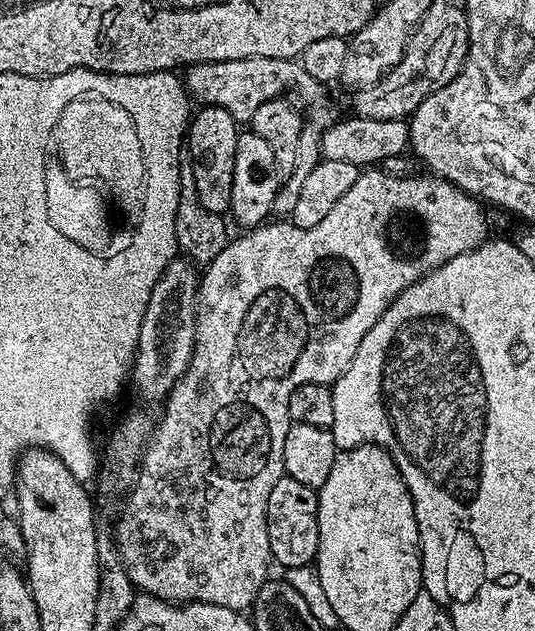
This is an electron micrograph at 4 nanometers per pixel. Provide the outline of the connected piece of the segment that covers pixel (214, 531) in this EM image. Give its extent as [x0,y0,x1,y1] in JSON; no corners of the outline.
[114,168,489,611]

